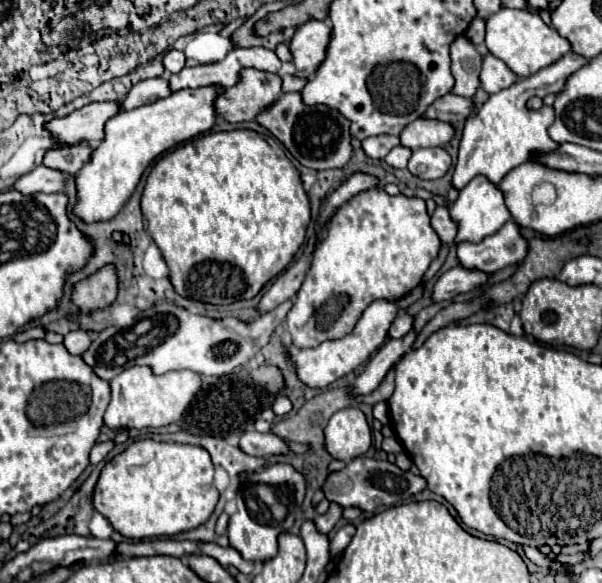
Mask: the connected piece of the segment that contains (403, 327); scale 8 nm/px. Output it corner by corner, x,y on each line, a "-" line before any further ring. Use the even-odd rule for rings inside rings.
401,312
389,328
389,338
403,338
411,328
413,328
413,316
407,312

